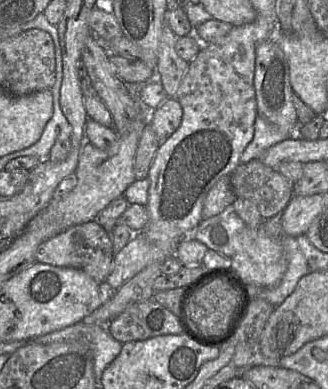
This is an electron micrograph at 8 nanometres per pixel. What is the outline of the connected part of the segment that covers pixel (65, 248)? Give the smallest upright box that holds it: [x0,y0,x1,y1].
[35,220,114,285]

